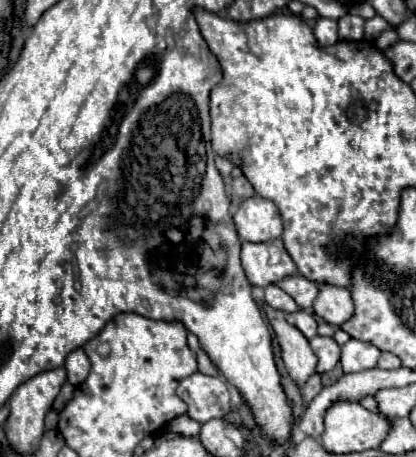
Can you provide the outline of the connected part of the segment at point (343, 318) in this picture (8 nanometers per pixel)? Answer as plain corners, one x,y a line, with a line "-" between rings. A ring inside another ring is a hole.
323,284
321,292
313,304
313,312
325,318
333,326
341,326
351,320
355,314
355,304
349,288
333,288
331,284

